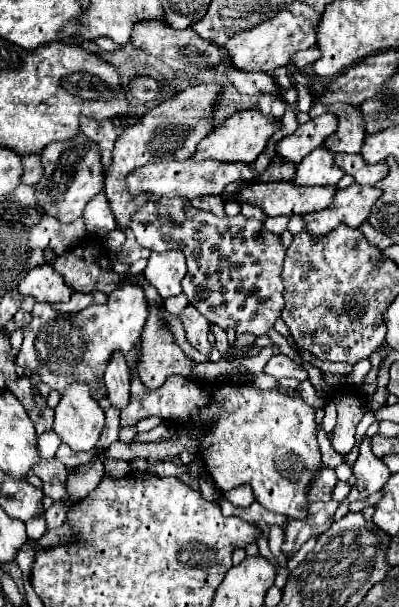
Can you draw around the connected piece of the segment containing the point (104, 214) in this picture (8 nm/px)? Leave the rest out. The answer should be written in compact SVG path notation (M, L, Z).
M97 194L85 208L83 212L83 220L85 220L85 226L87 226L87 236L97 236L97 238L103 238L107 232L115 230L117 224L115 224L115 218L111 214L111 208L109 208L109 202L105 198L105 194Z

